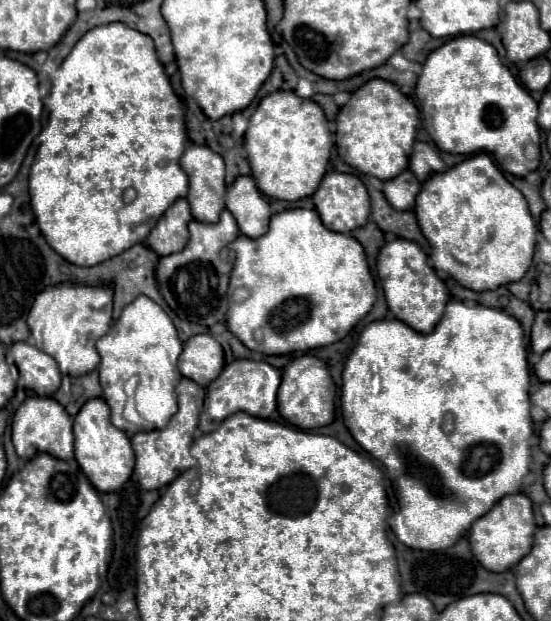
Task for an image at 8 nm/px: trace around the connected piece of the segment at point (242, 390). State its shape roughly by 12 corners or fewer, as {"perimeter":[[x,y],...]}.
{"perimeter":[[236,359],[208,385],[214,423],[236,411],[268,419],[281,371]]}

